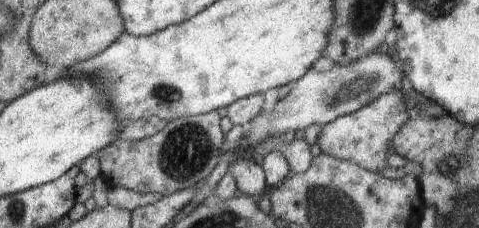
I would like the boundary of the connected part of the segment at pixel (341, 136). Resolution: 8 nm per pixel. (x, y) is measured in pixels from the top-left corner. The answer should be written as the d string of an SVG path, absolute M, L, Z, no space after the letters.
M391 91L355 113L342 115L341 118L321 127L317 145L325 155L347 159L357 163L359 167L366 168L367 171L379 172L379 169L388 165L387 151L392 147L393 139L409 121L409 108L403 103L403 98L402 91Z

